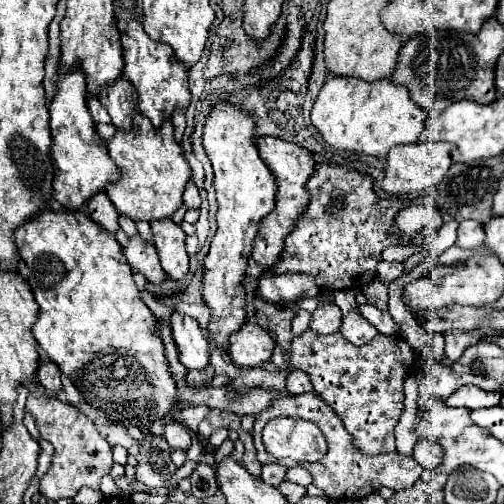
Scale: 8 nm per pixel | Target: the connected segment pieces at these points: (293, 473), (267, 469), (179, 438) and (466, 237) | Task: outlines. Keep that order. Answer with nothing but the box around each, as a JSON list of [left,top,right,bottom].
[[286,466,312,486],[262,464,286,488],[164,420,190,450],[456,220,486,248]]

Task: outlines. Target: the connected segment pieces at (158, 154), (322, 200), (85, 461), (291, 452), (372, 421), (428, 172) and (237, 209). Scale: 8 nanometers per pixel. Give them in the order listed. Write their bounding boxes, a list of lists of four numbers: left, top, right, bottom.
[[104,112,190,220],[272,164,404,290],[26,394,112,500],[262,418,328,462],[290,330,416,456],[382,140,452,194],[202,102,276,352]]

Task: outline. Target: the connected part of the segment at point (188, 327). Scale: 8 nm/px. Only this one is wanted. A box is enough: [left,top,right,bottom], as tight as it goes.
[170,312,208,370]

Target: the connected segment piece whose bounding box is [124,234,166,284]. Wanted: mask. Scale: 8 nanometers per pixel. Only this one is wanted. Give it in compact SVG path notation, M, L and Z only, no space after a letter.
M138 234L128 238L128 244L124 246L124 256L132 268L138 268L146 276L146 280L154 284L160 284L164 280L166 274L160 268L156 248L150 242L142 240Z

